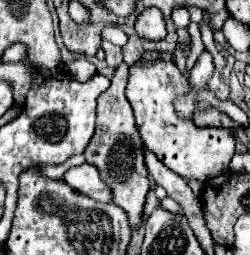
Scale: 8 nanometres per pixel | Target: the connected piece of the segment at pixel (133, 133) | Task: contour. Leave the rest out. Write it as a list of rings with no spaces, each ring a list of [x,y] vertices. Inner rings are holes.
[[[126,63],[116,67],[112,85],[98,97],[96,133],[94,133],[92,141],[88,143],[84,155],[86,155],[88,163],[98,167],[102,181],[112,191],[112,201],[126,211],[130,229],[138,231],[142,225],[142,217],[144,217],[144,205],[146,205],[146,193],[150,191],[150,181],[148,181],[148,169],[144,163],[144,141],[138,133],[132,107],[125,95],[130,76],[128,69],[130,66]]]

